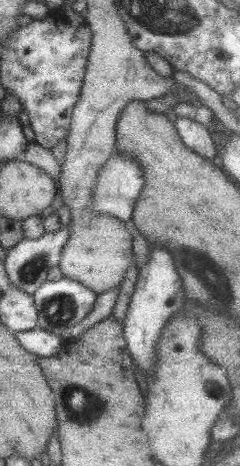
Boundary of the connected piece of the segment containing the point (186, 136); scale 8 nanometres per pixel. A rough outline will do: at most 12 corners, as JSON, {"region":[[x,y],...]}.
{"region":[[178,117],[174,126],[188,149],[208,160],[219,159],[208,128]]}

